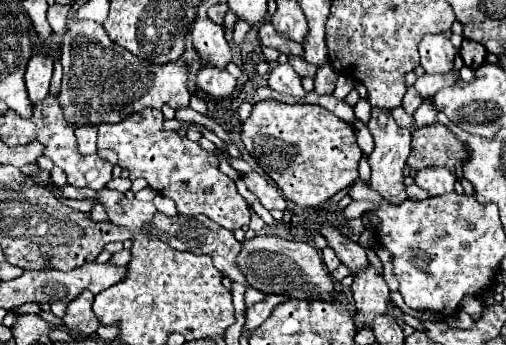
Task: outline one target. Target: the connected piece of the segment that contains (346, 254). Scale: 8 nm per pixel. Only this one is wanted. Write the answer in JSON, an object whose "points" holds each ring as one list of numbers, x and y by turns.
{"points":[[323,225,323,227,321,227,321,235,327,237,329,247,335,249,335,253,337,253,339,259,341,259,341,263,343,263,353,275,357,275,359,271,363,271,363,269,369,267,367,251,365,251,359,243,349,241,345,235,341,235,341,233,339,233,335,227,331,227,331,225]]}

